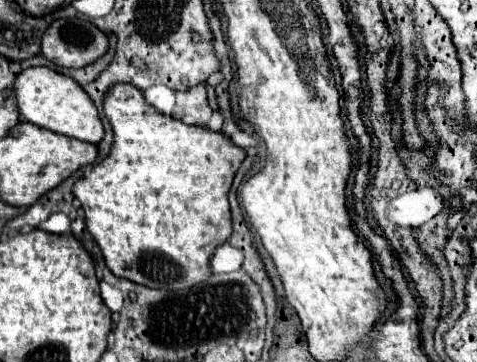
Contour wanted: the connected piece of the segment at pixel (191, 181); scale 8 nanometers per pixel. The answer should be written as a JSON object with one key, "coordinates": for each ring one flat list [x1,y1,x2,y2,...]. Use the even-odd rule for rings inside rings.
{"coordinates":[[119,83,105,97,105,115,113,125,115,141,107,159,85,171,73,193,85,209,87,231,99,243,107,267,117,277,155,289,185,289,211,277,209,259,233,233,229,189,245,153,225,133,199,125,187,125,159,113,145,101,141,89]]}

